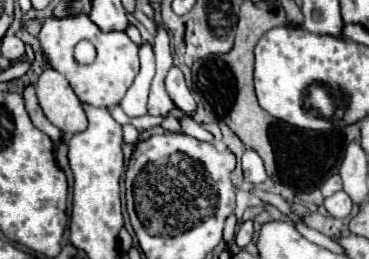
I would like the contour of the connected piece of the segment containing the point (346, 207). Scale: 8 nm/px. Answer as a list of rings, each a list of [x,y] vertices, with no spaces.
[[[338,191],[332,197],[324,199],[324,207],[332,217],[348,217],[352,211],[352,199],[346,191]]]

